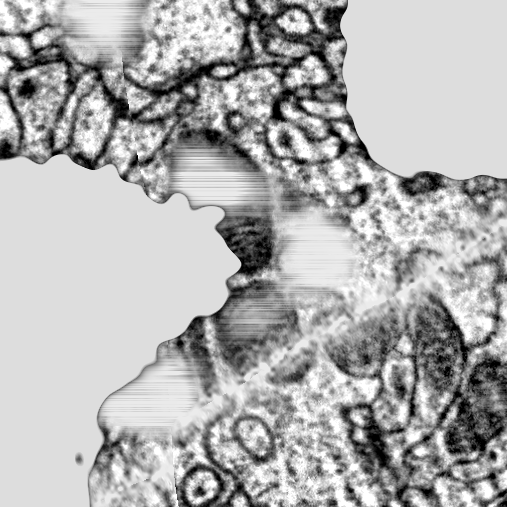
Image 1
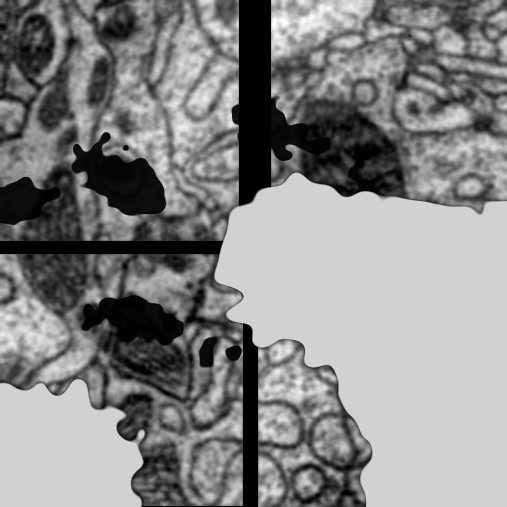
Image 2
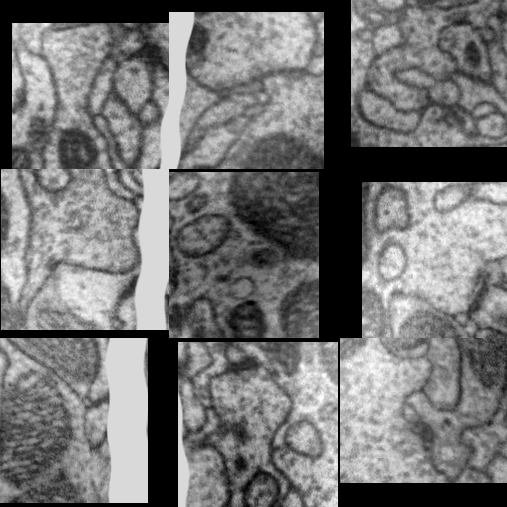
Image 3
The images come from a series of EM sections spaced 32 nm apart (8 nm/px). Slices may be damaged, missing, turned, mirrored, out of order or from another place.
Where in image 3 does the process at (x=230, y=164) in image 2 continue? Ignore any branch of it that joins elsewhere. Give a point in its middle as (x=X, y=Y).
(x=182, y=185)

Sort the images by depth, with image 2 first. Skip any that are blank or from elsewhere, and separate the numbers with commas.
2, 1, 3

